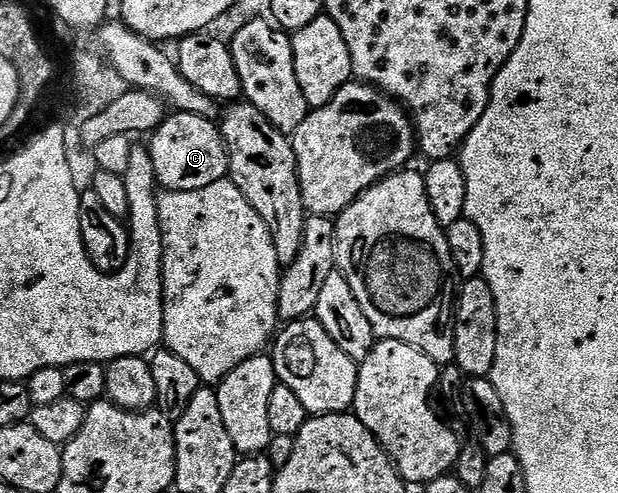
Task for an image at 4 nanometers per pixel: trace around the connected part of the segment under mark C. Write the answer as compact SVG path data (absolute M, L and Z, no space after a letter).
M174 112L167 115L149 137L148 147L154 179L168 192L204 190L204 186L212 186L212 182L227 179L230 171L230 156L226 153L219 125L196 114Z

